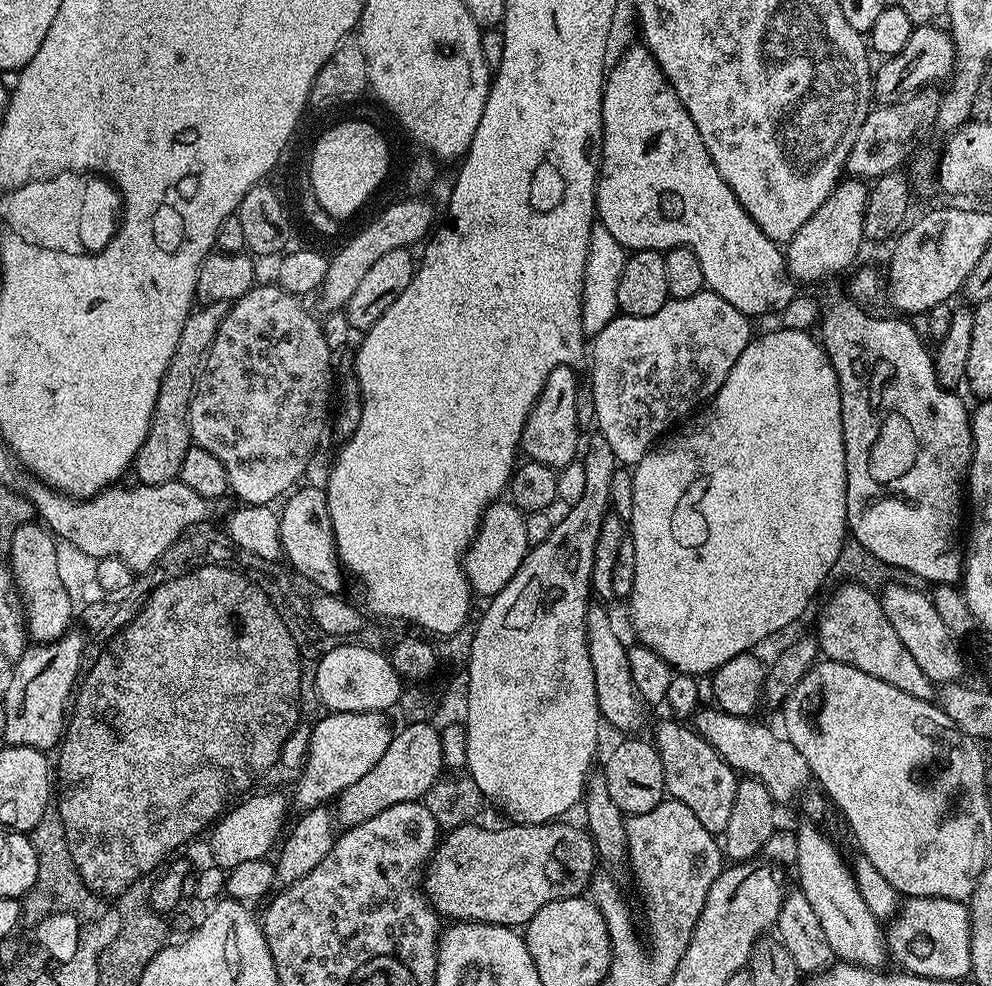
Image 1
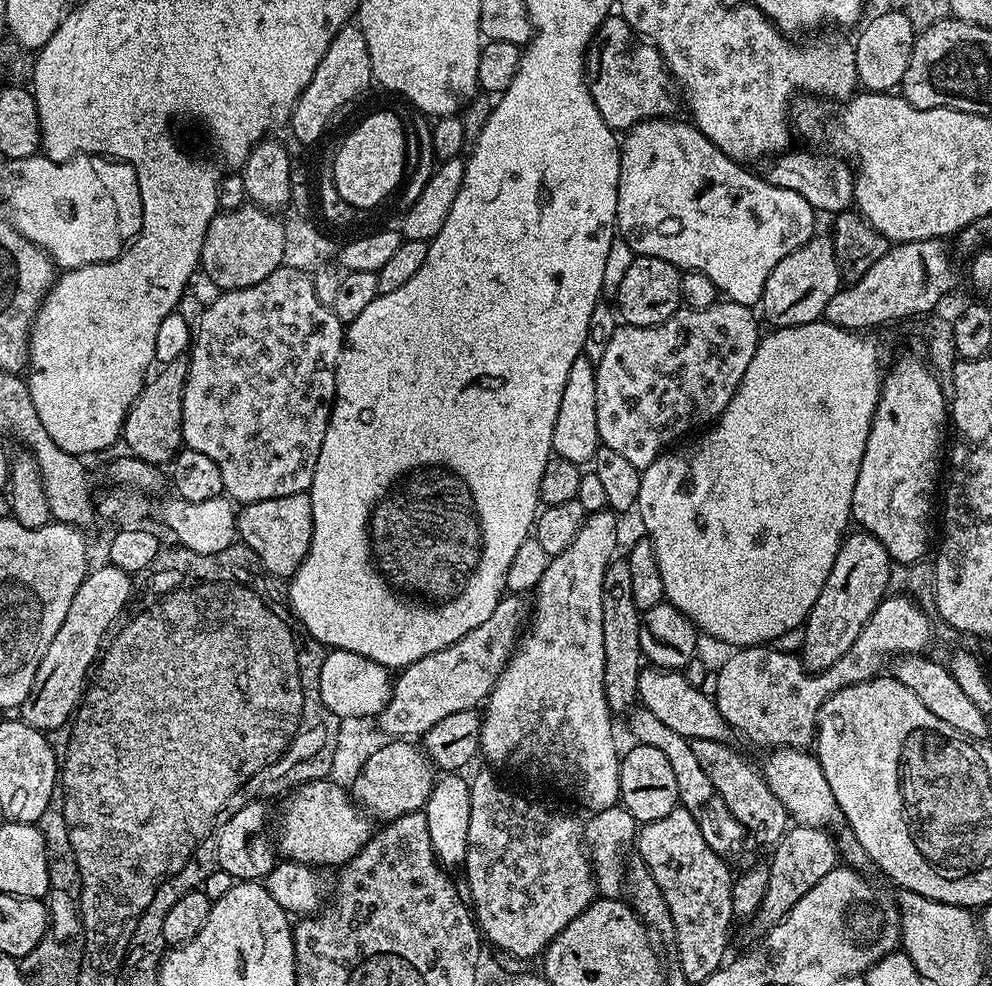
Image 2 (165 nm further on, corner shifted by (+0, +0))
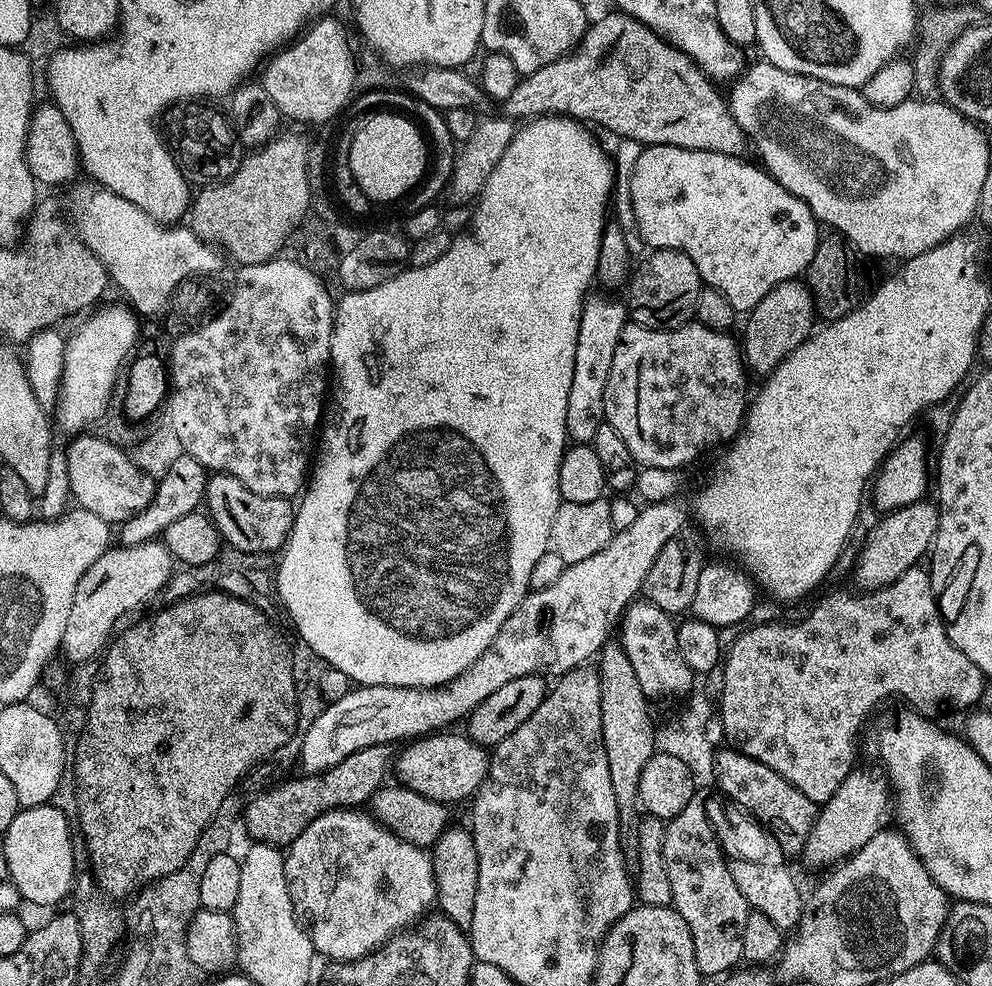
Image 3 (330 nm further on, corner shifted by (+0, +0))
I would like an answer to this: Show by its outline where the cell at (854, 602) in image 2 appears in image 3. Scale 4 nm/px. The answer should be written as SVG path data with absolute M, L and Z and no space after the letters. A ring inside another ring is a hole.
M925 498L879 517L881 520L869 530L868 537L860 548L856 580L861 589L885 588L902 574L906 574L906 570L917 567L921 558L929 555L940 532L940 509L930 501L931 499Z

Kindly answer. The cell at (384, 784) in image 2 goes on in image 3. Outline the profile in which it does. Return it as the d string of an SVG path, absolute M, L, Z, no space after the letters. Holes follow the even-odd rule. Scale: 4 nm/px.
M440 730L435 734L417 738L411 741L405 747L408 749L401 756L399 753L394 760L394 776L399 783L403 784L405 788L430 798L434 802L442 802L449 806L455 806L459 800L464 800L464 802L471 801L486 778L490 759L489 749L484 748L480 744L475 744L466 734L460 733L459 736L458 733L452 731L456 730Z

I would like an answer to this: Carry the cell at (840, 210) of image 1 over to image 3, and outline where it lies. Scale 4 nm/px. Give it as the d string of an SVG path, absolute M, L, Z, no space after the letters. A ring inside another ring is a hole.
M803 279L787 280L774 286L774 290L770 290L770 294L766 294L766 298L762 298L762 302L758 302L758 306L747 313L746 320L748 325L742 335L745 369L752 374L757 372L760 378L766 378L812 335L812 323L818 320L816 297Z

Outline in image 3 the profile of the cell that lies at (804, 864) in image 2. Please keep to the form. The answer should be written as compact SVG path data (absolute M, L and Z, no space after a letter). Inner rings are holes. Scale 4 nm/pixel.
M853 770L844 779L842 786L834 790L834 794L825 804L819 805L816 820L810 830L810 838L806 838L806 846L802 853L812 868L824 868L843 862L858 851L874 834L885 831L887 820L890 820L890 809L894 800L890 795L890 785L879 771L868 773Z

